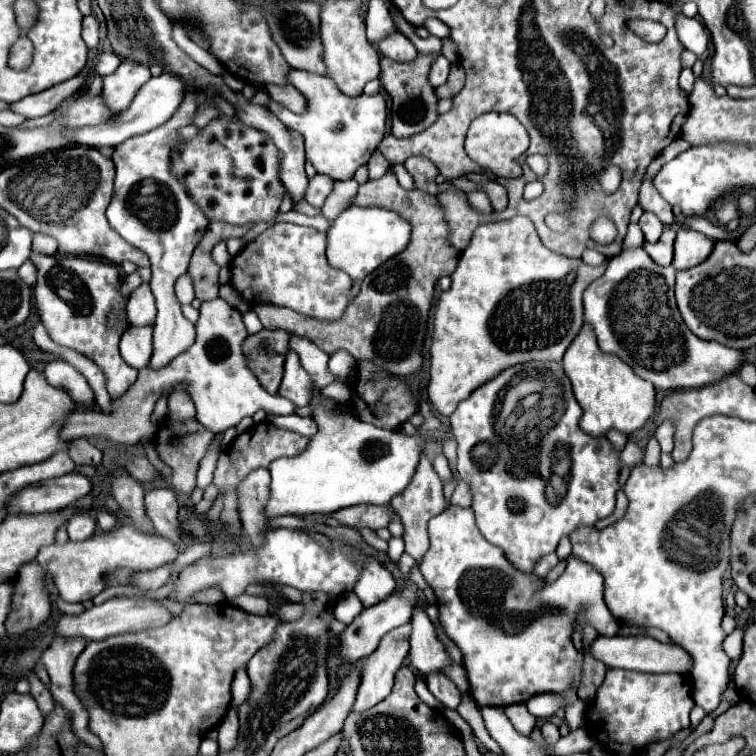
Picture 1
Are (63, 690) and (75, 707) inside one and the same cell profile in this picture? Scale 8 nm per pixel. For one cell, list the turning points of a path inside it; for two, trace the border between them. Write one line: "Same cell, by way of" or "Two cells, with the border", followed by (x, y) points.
Same cell, by way of (70, 699)

